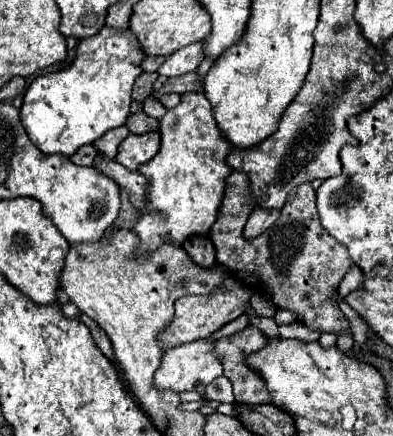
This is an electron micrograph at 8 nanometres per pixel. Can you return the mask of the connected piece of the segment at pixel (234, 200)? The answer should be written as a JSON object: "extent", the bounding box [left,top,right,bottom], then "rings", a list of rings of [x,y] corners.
{"extent":[211,172,353,336],"rings":[[[231,172],[227,178],[227,186],[225,186],[225,198],[223,204],[219,208],[219,216],[217,222],[211,228],[211,240],[215,244],[217,250],[217,262],[223,264],[229,274],[233,274],[237,280],[247,282],[247,284],[261,284],[271,300],[275,302],[277,308],[281,310],[291,310],[297,316],[297,322],[305,324],[307,328],[315,330],[315,332],[331,332],[335,336],[341,334],[351,334],[351,326],[349,320],[345,318],[345,314],[339,310],[339,306],[333,302],[333,296],[337,292],[337,286],[341,284],[343,276],[349,272],[349,268],[353,266],[353,260],[349,256],[349,252],[345,250],[343,244],[339,244],[335,238],[331,238],[327,234],[327,230],[321,226],[319,222],[319,214],[315,208],[315,190],[311,184],[301,184],[297,188],[293,188],[289,192],[289,198],[285,202],[285,206],[281,208],[281,216],[279,220],[271,226],[271,230],[265,230],[265,234],[247,240],[243,236],[243,226],[249,220],[249,214],[255,209],[256,202],[251,192],[251,182],[249,176],[245,172]]]}

